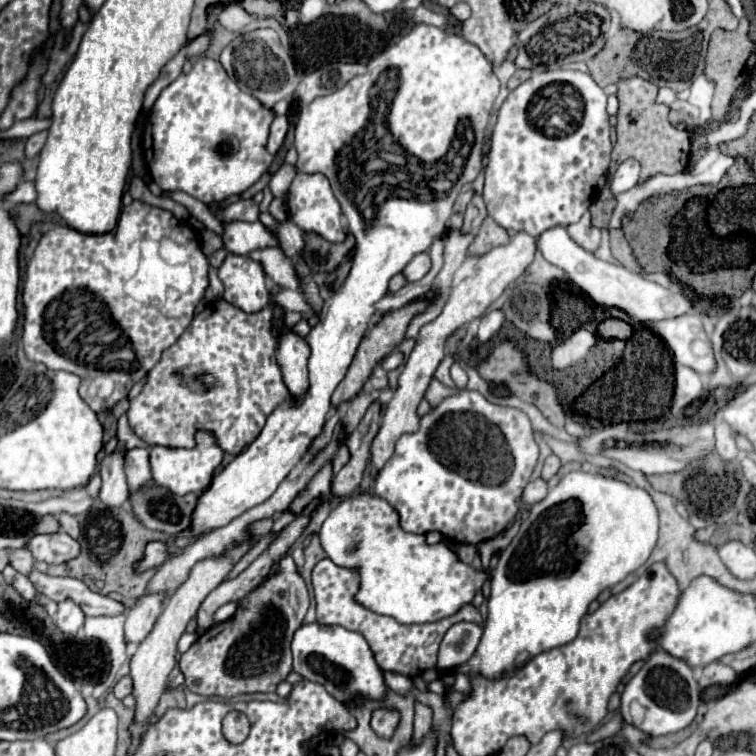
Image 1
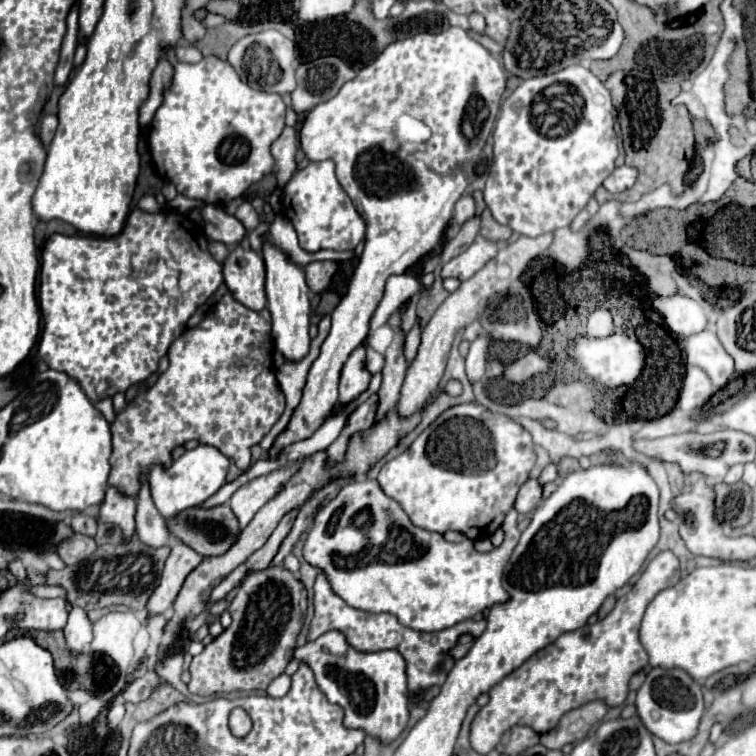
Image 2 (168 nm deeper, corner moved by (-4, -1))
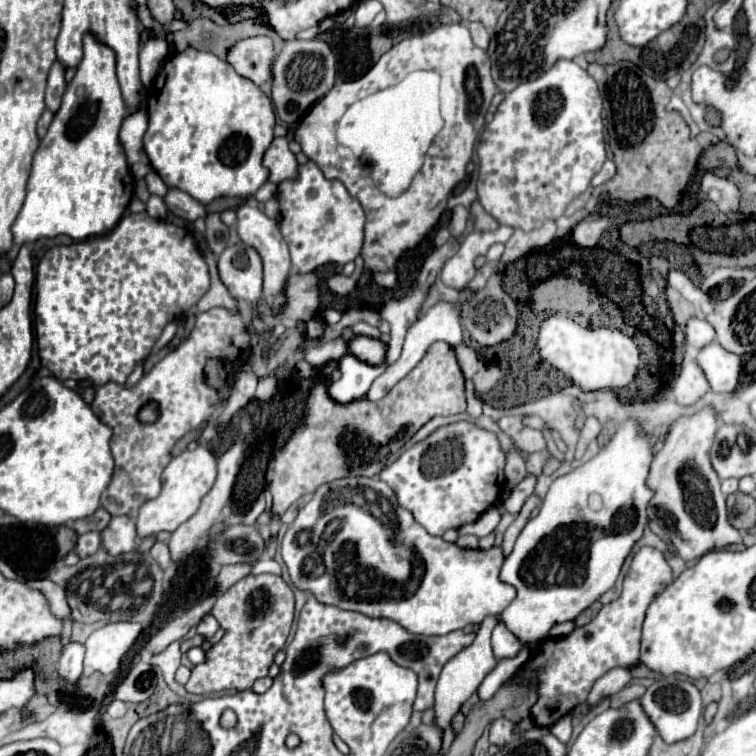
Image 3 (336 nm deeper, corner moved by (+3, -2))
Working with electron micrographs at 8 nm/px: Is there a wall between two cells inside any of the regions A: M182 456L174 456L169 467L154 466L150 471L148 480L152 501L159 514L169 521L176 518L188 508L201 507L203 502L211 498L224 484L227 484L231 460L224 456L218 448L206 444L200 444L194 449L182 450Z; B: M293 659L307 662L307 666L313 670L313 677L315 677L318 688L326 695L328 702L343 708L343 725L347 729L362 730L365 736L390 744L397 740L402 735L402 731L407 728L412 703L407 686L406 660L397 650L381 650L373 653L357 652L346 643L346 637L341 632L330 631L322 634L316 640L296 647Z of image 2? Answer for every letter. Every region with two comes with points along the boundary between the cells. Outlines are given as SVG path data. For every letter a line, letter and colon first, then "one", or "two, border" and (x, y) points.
A: one
B: one

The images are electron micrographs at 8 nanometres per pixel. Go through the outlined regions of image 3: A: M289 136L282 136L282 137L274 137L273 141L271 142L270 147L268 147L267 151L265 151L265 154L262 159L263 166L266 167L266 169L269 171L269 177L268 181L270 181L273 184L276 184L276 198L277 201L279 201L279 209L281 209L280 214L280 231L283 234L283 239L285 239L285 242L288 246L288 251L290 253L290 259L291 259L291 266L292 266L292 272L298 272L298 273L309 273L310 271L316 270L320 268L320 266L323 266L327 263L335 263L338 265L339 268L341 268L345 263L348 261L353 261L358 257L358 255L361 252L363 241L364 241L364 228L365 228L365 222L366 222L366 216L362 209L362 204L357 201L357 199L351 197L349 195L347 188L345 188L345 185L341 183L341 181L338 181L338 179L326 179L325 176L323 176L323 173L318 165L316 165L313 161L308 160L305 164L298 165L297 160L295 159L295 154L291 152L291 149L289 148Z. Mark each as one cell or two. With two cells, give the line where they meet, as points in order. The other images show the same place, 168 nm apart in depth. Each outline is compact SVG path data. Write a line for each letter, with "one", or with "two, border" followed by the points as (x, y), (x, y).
A: two, border (298, 165), (297, 173), (293, 178), (286, 178), (276, 184)

